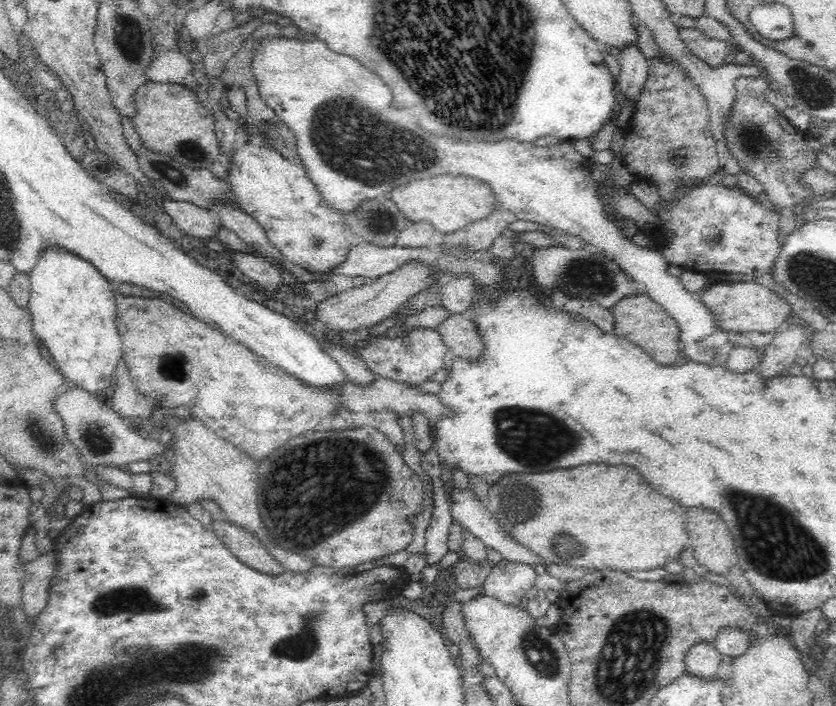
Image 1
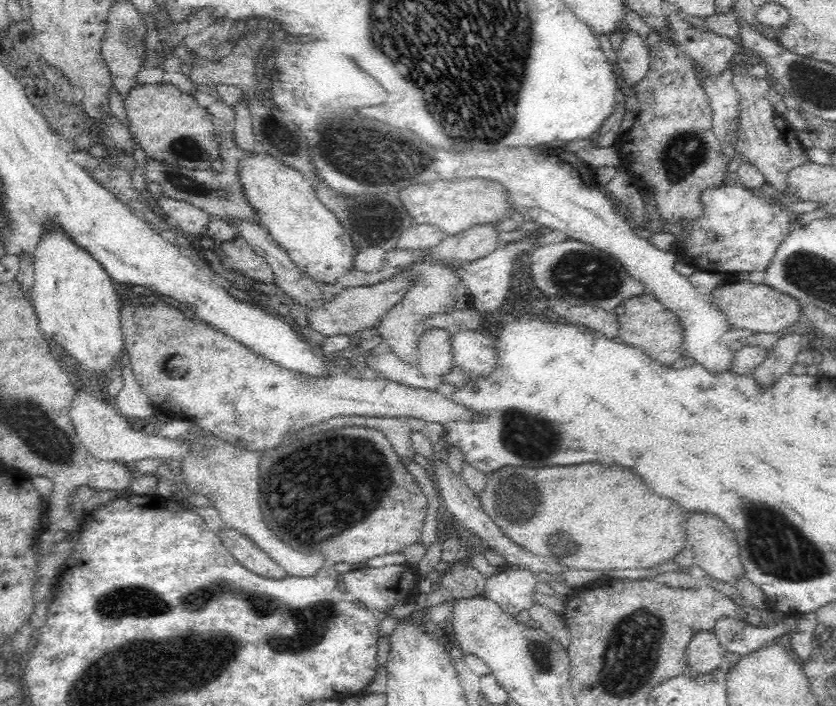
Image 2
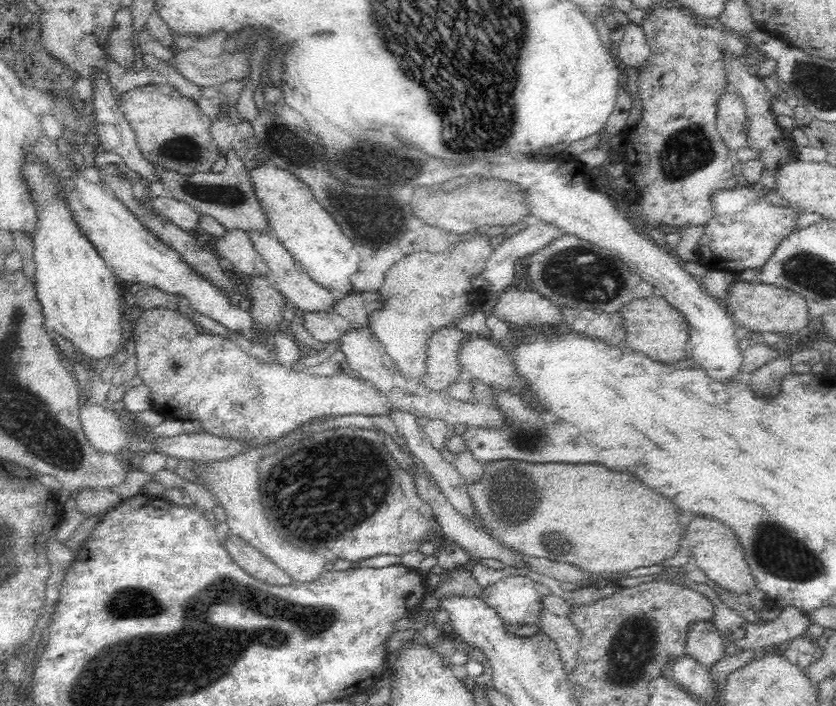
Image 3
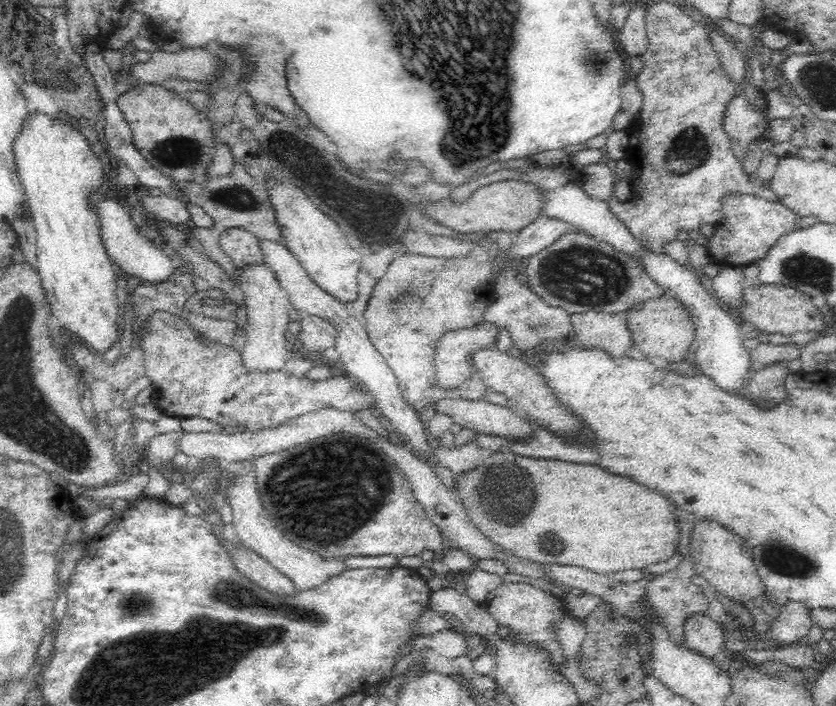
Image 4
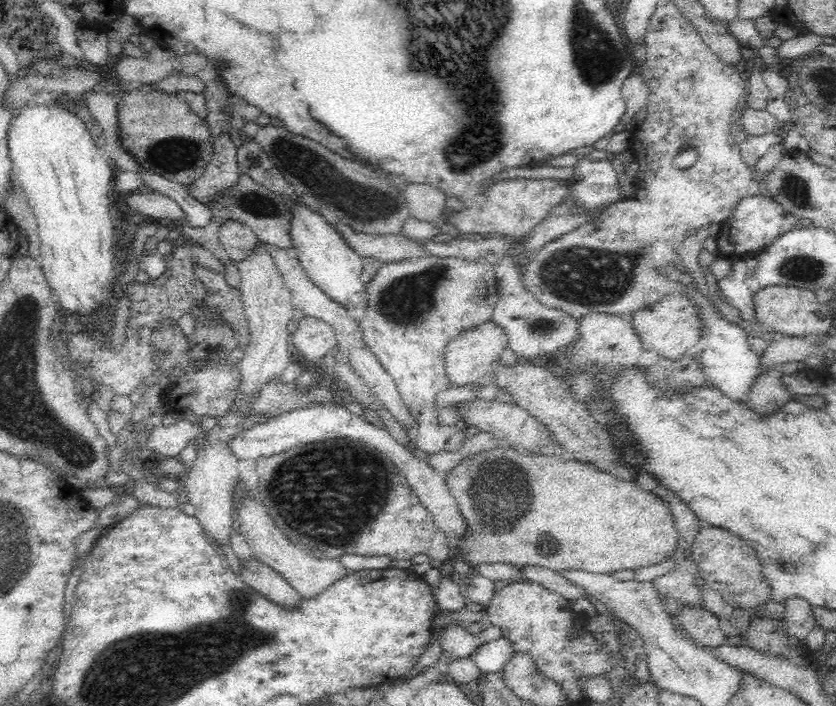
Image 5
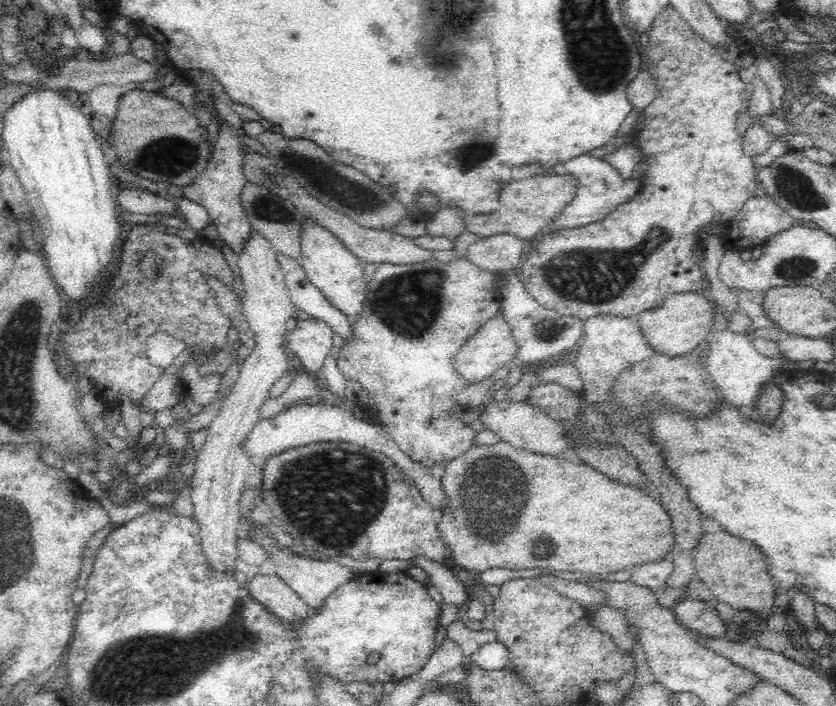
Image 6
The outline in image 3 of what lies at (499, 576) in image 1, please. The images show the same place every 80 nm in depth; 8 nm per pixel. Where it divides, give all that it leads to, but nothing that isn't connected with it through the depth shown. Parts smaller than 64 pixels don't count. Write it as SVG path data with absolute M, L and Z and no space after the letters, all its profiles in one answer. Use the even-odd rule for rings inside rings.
M512 575L505 580L501 580L488 588L485 588L481 592L481 599L496 611L496 615L500 617L500 620L508 626L514 626L515 628L521 626L530 627L531 625L537 625L537 634L545 634L542 631L541 612L546 610L545 597L540 595L534 588L535 582L528 577L522 575Z

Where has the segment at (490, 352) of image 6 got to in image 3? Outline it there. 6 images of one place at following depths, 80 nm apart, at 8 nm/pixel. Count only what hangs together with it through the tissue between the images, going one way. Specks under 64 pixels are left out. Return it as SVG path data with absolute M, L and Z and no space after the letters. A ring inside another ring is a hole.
M458 327L437 330L427 342L427 365L421 378L423 391L445 393L454 382L466 378L467 373L461 368L459 352L461 346L470 337L482 337L467 334Z

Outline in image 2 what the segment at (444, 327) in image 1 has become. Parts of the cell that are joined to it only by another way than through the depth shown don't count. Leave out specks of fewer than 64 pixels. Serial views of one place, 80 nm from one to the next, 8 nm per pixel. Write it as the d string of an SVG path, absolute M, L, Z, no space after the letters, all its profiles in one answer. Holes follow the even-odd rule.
M458 330L452 334L450 344L454 366L466 373L487 377L499 365L495 342L489 334Z

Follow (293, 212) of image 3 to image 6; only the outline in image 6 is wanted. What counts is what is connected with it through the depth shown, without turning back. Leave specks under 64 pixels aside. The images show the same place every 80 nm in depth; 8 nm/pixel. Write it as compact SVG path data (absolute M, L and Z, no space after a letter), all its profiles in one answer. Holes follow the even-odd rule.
M309 220L303 224L301 232L301 260L308 280L322 291L326 301L344 313L350 320L358 315L363 306L367 282L363 275L363 262L354 256L336 235Z

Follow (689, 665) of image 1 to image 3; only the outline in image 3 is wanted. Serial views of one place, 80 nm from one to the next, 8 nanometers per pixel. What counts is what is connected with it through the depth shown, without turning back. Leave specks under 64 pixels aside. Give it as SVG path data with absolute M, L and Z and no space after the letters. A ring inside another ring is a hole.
M699 620L689 624L685 651L702 666L711 668L724 653L724 640L712 620Z

